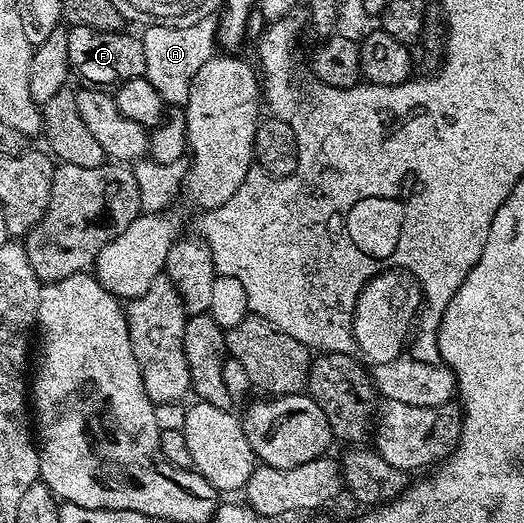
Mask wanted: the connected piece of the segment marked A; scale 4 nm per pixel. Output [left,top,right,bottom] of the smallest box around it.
[141,18,216,105]

